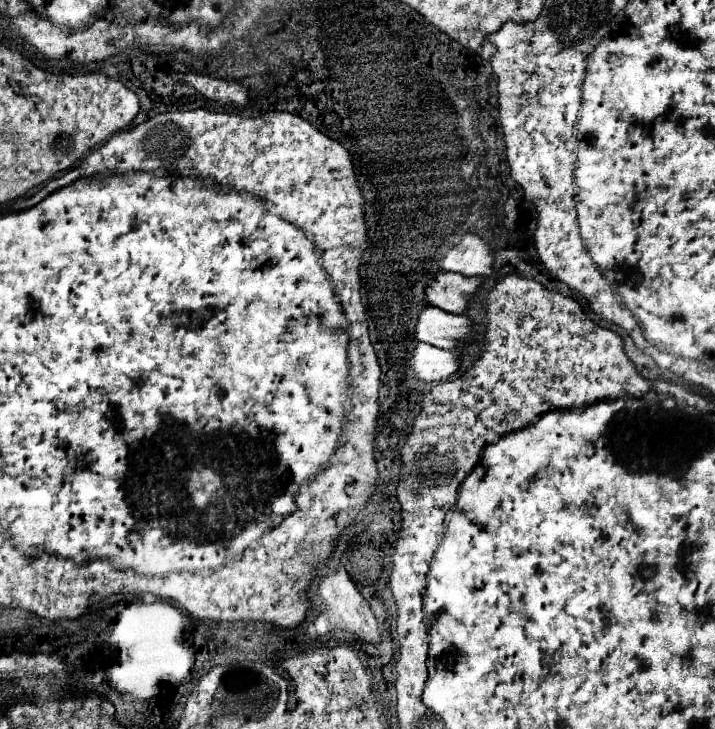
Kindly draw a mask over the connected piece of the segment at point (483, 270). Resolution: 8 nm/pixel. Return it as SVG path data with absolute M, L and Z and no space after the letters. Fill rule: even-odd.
M464 235L456 247L440 257L440 269L466 277L488 277L492 273L492 251L476 235Z

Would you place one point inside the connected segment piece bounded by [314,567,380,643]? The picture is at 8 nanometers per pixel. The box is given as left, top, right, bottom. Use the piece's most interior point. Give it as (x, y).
(344, 608)

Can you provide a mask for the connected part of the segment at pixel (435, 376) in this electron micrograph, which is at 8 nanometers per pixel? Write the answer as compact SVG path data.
M418 343L412 355L410 369L414 371L416 379L434 383L450 377L458 369L458 353L436 349L426 343Z

